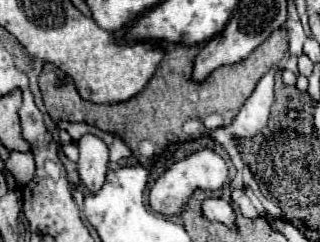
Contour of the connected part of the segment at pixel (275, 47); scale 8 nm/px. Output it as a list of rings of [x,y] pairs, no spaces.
[[[279,28],[263,44],[259,44],[259,48],[255,48],[247,60],[241,60],[239,64],[229,64],[229,66],[217,68],[203,82],[195,82],[191,76],[193,58],[197,56],[199,46],[183,46],[183,44],[163,42],[163,48],[165,48],[165,58],[163,58],[161,66],[157,68],[155,76],[143,88],[143,92],[139,92],[131,100],[119,102],[119,104],[91,104],[91,102],[79,98],[73,80],[67,74],[63,78],[57,66],[45,64],[43,72],[39,76],[39,88],[41,88],[43,102],[45,102],[49,116],[53,118],[53,122],[59,122],[59,120],[87,122],[105,132],[117,134],[121,140],[125,140],[125,144],[133,150],[135,156],[139,156],[139,144],[143,140],[149,140],[159,152],[161,148],[165,148],[169,144],[169,140],[173,140],[173,142],[189,140],[189,134],[183,132],[183,124],[189,118],[197,118],[199,122],[203,122],[205,116],[219,114],[219,116],[223,116],[225,124],[231,124],[233,118],[237,116],[239,108],[251,96],[259,78],[265,72],[269,72],[269,68],[273,68],[275,64],[281,62],[285,50],[289,48],[289,40],[287,40],[287,30]]]

